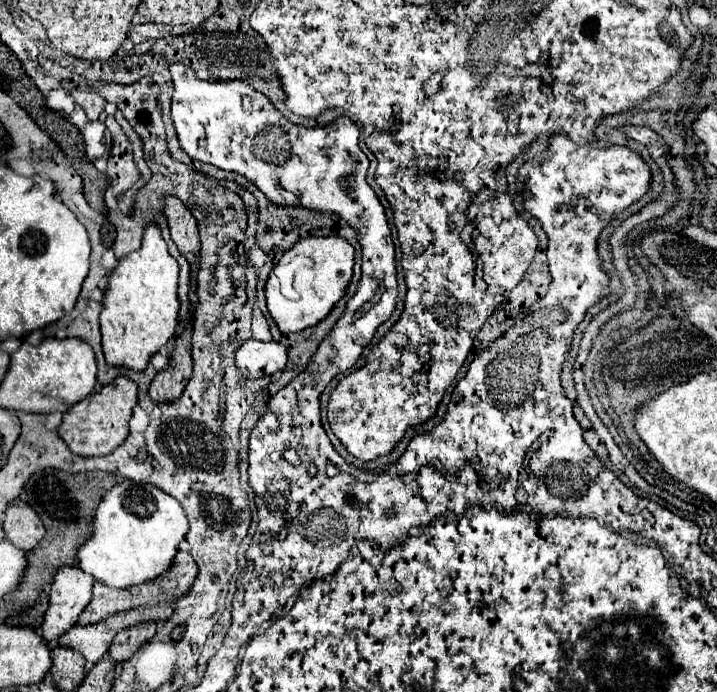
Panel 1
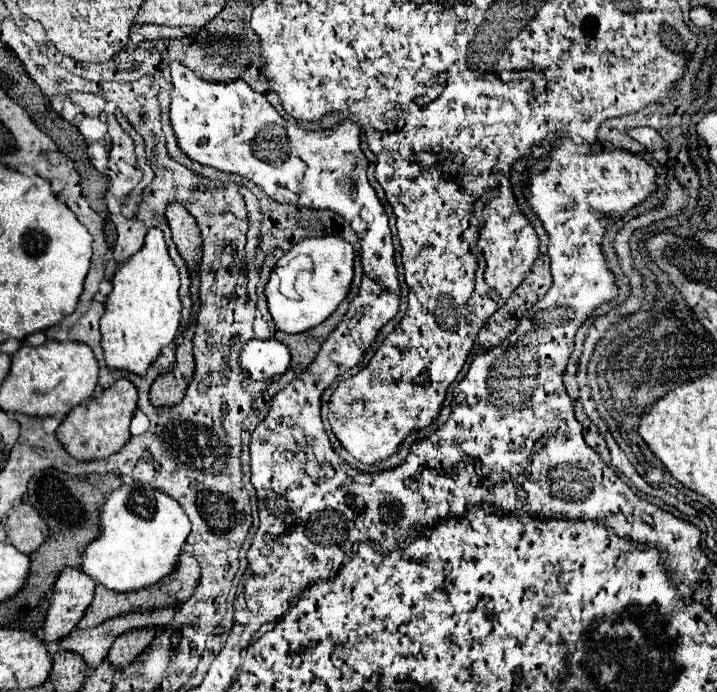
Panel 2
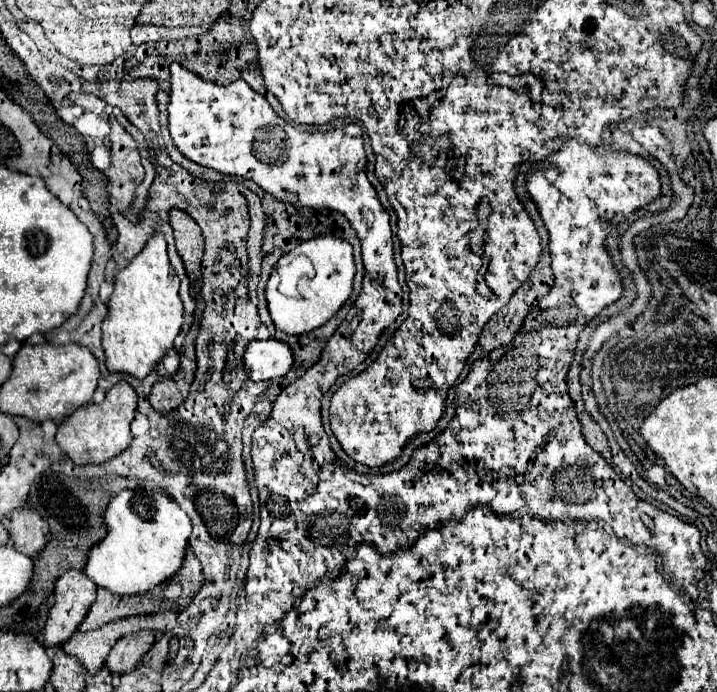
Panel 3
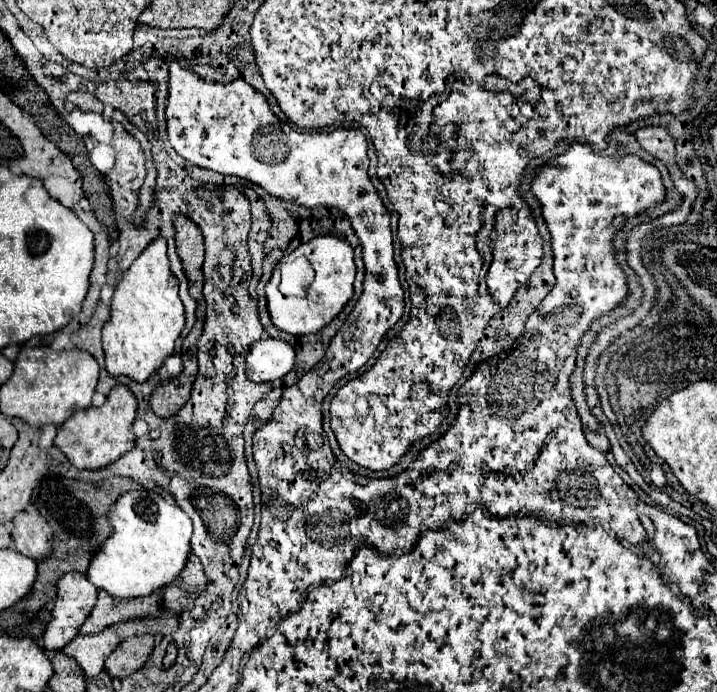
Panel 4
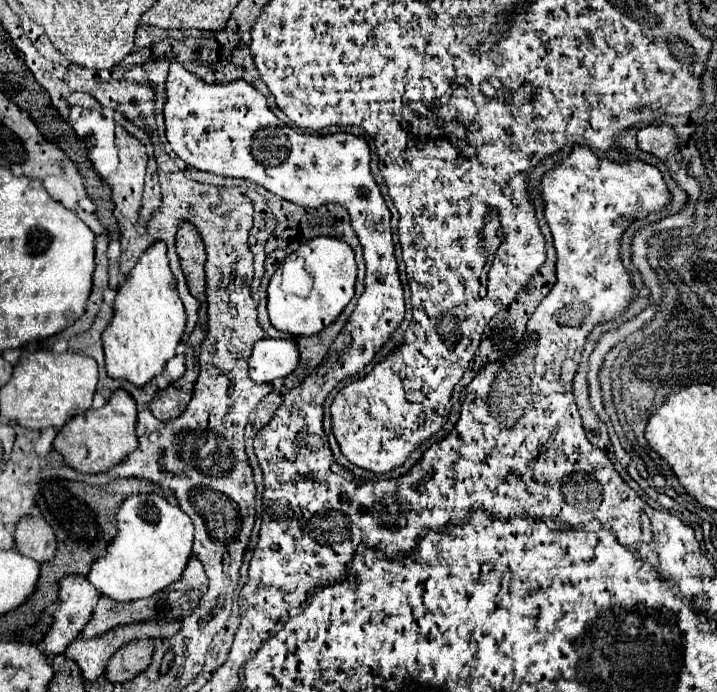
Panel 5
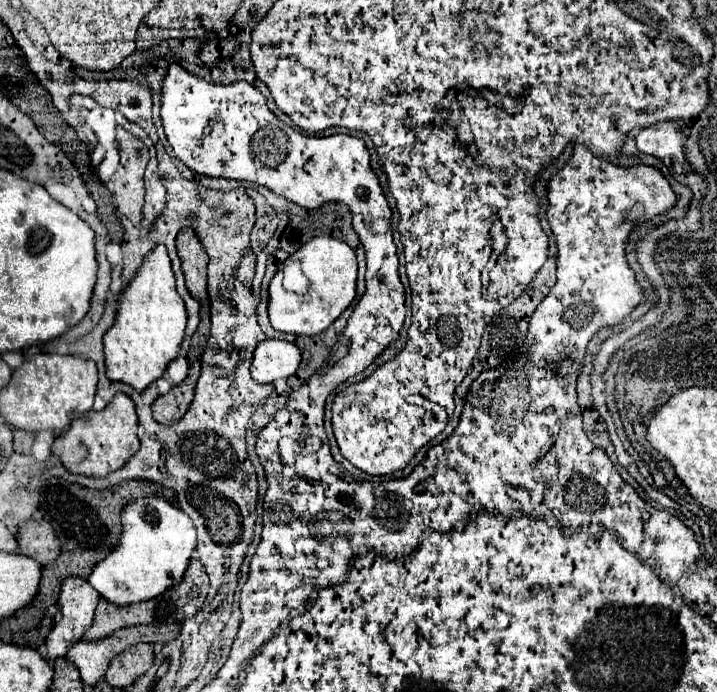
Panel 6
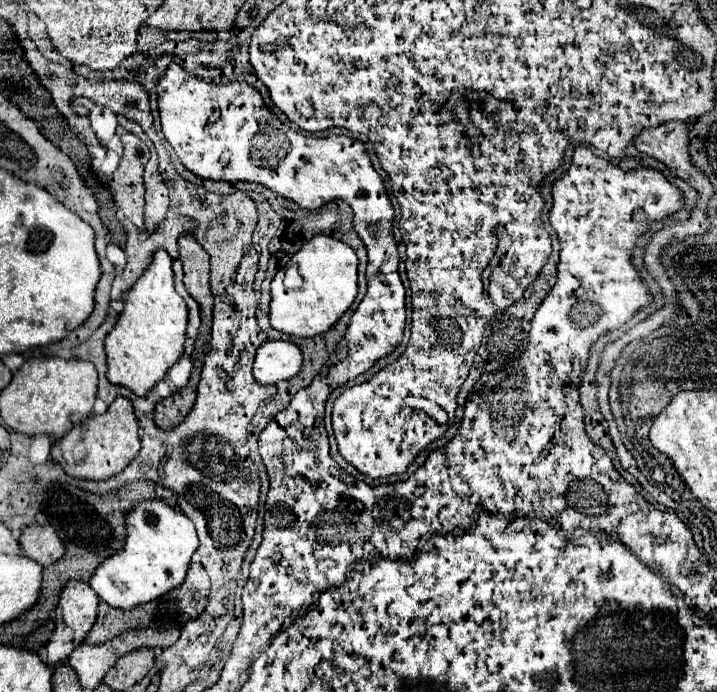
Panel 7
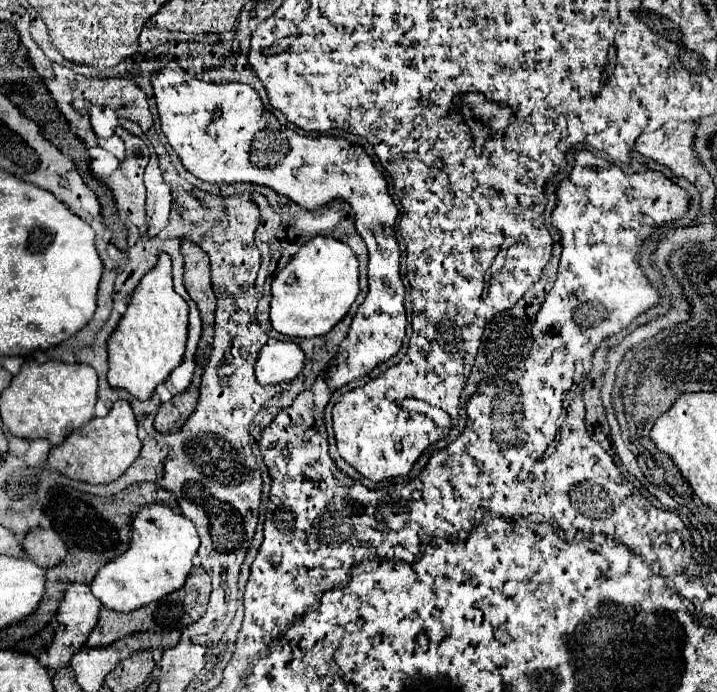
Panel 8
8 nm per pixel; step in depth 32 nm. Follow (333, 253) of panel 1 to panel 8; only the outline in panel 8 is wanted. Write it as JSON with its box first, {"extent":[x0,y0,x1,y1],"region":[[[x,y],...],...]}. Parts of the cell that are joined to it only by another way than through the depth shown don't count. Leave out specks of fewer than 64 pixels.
{"extent":[272,236,358,338],"region":[[[314,236],[272,282],[272,328],[280,334],[298,338],[322,336],[344,318],[358,292],[358,260],[350,246],[334,238]]]}

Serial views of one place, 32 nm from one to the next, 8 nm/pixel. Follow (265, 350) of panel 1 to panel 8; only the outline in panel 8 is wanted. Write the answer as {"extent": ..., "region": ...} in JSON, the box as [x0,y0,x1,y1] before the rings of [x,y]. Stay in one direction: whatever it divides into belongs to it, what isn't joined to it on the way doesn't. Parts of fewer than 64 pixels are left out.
{"extent":[254,342,304,384],"region":[[[268,342],[254,364],[260,384],[280,384],[294,380],[304,366],[304,352],[294,342]]]}

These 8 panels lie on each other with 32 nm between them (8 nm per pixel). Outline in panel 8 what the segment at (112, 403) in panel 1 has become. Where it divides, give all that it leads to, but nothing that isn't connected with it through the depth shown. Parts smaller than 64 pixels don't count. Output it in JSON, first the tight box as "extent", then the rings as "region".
{"extent":[46,400,142,484],"region":[[[118,400],[104,418],[92,418],[84,424],[84,428],[80,428],[80,432],[72,432],[64,444],[52,448],[46,464],[68,478],[90,484],[106,484],[124,474],[124,470],[138,458],[140,448],[142,444],[132,406],[128,400]]]}

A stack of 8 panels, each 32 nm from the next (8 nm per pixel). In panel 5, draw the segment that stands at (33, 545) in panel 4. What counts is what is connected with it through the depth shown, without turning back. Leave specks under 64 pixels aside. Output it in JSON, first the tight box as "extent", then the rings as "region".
{"extent":[14,516,56,562],"region":[[[22,516],[16,522],[14,530],[16,550],[24,556],[34,558],[36,562],[52,560],[56,550],[56,540],[50,524],[42,516]]]}

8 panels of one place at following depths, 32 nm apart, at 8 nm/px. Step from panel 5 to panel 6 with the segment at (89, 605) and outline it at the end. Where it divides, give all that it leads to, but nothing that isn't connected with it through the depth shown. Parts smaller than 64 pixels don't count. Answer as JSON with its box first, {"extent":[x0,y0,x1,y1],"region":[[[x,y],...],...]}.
{"extent":[46,578,100,660],"region":[[[84,578],[64,580],[54,616],[54,628],[46,638],[50,660],[66,656],[68,648],[82,638],[84,630],[92,624],[98,600],[100,596],[96,596],[96,590]]]}

